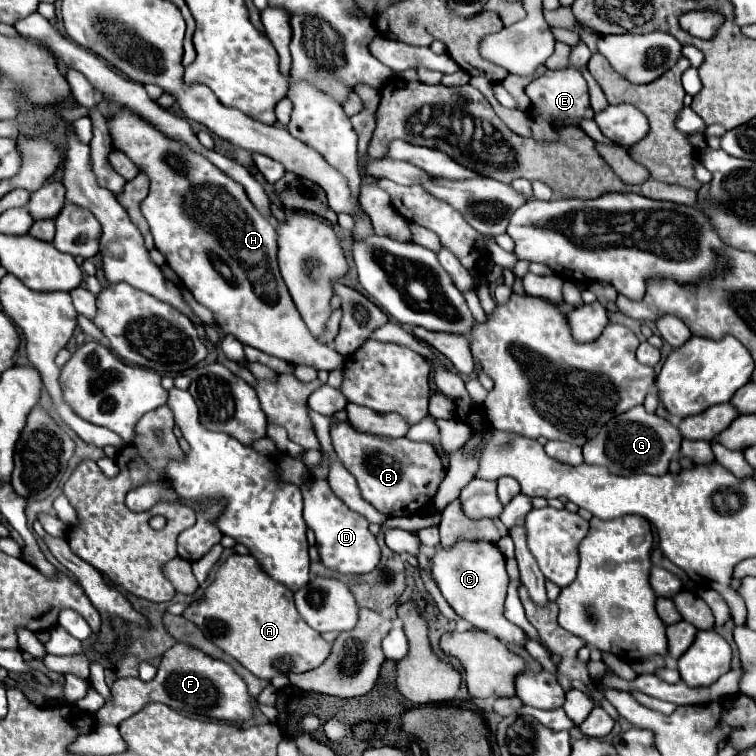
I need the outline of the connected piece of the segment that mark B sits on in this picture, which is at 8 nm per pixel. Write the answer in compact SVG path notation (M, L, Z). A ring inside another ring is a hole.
M349 423L333 425L331 439L337 441L337 445L333 445L337 459L357 479L363 499L369 501L383 515L411 517L419 513L433 501L439 483L445 477L441 459L437 457L431 443L417 443L405 437L391 439L367 435L355 431Z

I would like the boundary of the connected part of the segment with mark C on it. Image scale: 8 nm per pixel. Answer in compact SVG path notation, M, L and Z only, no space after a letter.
M459 541L451 549L437 547L437 553L431 559L431 575L437 587L441 589L441 595L447 599L447 603L459 617L467 619L477 629L495 635L504 643L515 643L515 637L521 637L517 643L523 645L523 629L519 629L503 617L503 601L507 595L509 577L505 573L505 557L497 551L495 545L485 541Z

